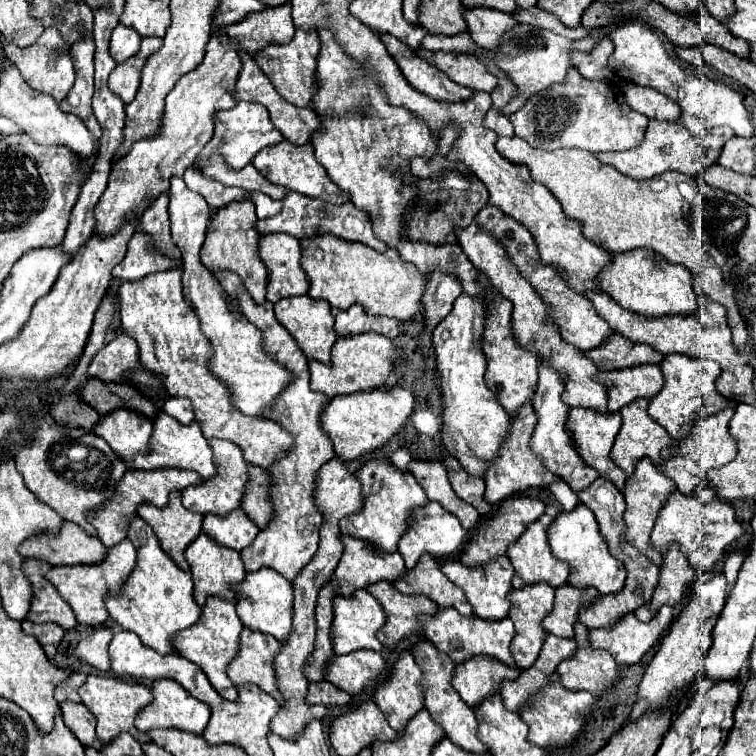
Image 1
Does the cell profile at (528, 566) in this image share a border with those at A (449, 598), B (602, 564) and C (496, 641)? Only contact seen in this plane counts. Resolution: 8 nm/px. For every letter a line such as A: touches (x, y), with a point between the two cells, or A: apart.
A: apart
B: touches (553, 554)
C: apart

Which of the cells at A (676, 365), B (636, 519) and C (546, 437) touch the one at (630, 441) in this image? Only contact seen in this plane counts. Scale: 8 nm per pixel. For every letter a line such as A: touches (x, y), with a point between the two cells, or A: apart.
A: touches (658, 422)
B: touches (641, 458)
C: apart

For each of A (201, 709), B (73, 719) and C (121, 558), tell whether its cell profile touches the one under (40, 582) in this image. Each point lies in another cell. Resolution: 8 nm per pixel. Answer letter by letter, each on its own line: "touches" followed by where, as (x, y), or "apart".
A: apart
B: apart
C: touches (60, 594)

